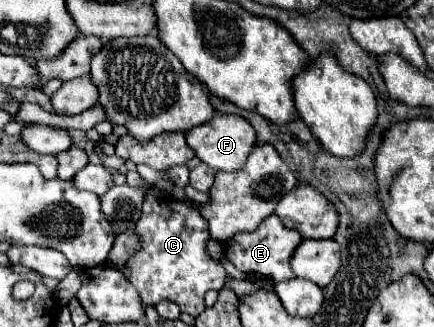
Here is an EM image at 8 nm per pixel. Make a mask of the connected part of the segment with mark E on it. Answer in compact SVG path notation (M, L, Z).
M276 214L268 216L256 230L252 232L238 232L224 248L226 258L242 272L248 274L262 274L264 278L272 280L272 282L280 282L280 280L290 280L292 278L292 270L288 266L288 260L292 256L292 252L296 250L296 246L300 244L302 236L296 230L286 228L280 218Z

